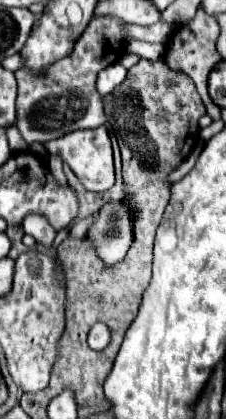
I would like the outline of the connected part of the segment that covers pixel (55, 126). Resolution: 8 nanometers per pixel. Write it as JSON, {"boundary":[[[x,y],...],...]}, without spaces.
{"boundary":[[[95,16],[83,36],[77,40],[71,56],[59,60],[43,76],[33,76],[27,70],[17,70],[17,122],[27,144],[49,142],[83,128],[97,128],[107,122],[101,96],[97,92],[97,74],[115,64],[125,52],[125,22],[117,16]]]}

